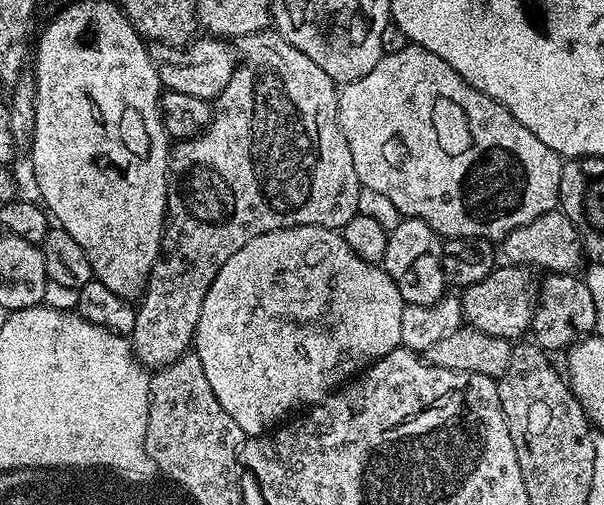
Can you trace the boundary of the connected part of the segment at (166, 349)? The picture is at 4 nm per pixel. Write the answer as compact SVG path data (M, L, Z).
M271 28L235 38L234 56L238 62L236 70L230 75L230 83L226 83L226 87L214 99L211 123L197 137L188 141L177 141L170 149L168 212L164 219L164 236L160 238L160 256L152 264L144 296L139 298L134 331L130 338L136 360L149 371L166 368L193 348L198 319L202 315L202 299L206 299L206 291L210 291L214 275L218 275L222 263L226 263L226 259L230 259L234 251L242 251L242 247L246 247L246 243L250 243L250 239L258 235L279 229L293 229L299 225L317 225L340 231L346 223L350 223L352 216L358 213L358 195L362 186L358 179L358 171L354 171L354 159L350 159L350 147L340 127L340 94L337 82L333 81L330 75L326 75L326 71L322 71L322 67L318 67L314 59L302 55L298 47L291 45L286 38Z

